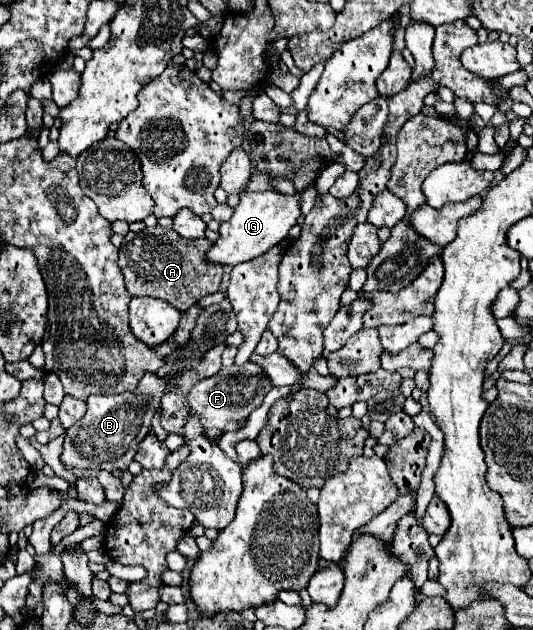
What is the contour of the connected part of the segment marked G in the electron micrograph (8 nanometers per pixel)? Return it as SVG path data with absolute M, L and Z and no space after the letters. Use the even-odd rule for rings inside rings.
M263 191L263 193L243 193L239 205L233 209L233 215L229 221L221 223L219 227L219 239L213 241L211 249L207 251L207 263L217 265L237 265L243 261L251 261L259 255L263 255L273 245L281 243L289 229L299 219L299 199L297 195L281 195L275 191Z

